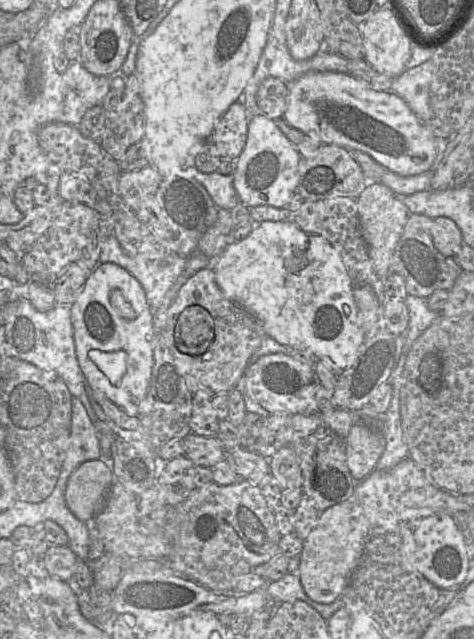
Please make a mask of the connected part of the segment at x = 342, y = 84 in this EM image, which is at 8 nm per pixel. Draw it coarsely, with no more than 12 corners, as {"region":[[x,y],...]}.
{"region":[[349,73],[289,84],[283,118],[401,176],[438,140],[398,95]]}

